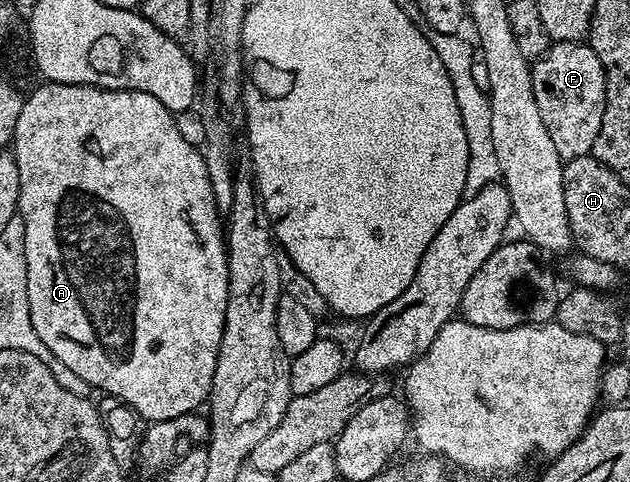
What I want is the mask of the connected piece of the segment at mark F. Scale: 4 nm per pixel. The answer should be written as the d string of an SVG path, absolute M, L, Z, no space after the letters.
M553 42L542 58L536 59L536 61L532 63L531 69L533 72L535 104L539 104L539 116L543 116L543 125L547 127L547 132L551 135L551 140L555 144L555 152L559 152L559 156L563 160L578 158L584 154L589 154L595 144L595 136L599 132L601 117L605 111L605 69L601 66L599 56L595 56L595 52L588 44L582 44L581 42Z

